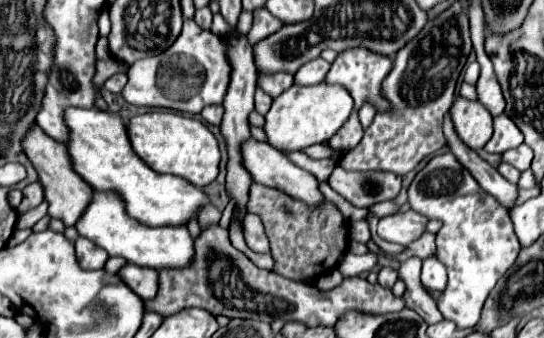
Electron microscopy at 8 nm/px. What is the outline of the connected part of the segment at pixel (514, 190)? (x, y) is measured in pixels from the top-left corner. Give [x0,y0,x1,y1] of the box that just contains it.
[444,115,518,211]

